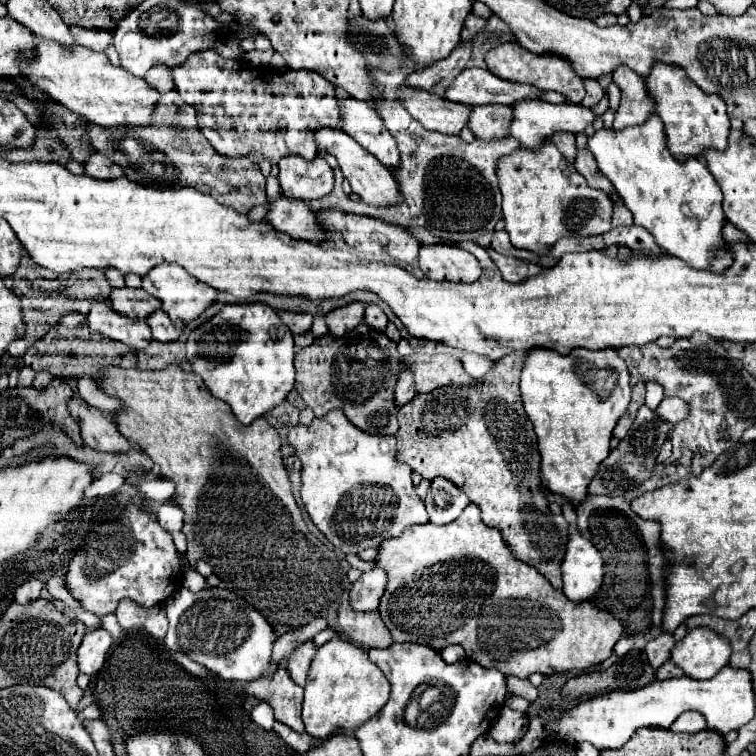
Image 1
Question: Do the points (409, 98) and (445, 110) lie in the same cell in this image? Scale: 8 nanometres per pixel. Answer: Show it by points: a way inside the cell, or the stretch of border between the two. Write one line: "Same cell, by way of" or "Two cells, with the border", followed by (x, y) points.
Same cell, by way of (426, 112)

